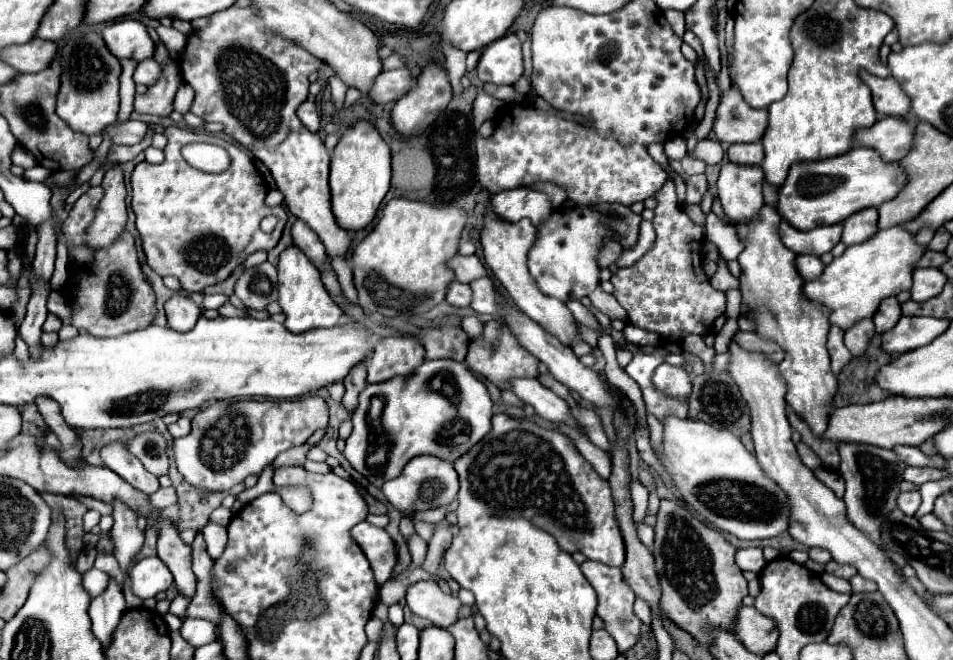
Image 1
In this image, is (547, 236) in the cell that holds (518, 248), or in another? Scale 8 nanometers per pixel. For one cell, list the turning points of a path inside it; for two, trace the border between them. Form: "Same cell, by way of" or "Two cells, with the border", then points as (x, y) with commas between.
Two cells, with the border (538, 228), (536, 243), (528, 254), (529, 271), (532, 273), (538, 288), (545, 295), (553, 296), (566, 303)

